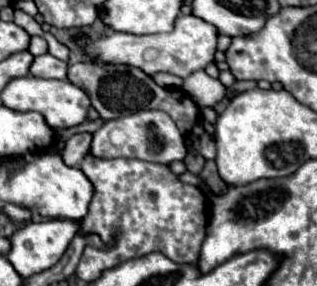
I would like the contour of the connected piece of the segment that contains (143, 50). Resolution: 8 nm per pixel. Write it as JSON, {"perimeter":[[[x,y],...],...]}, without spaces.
{"perimeter":[[[178,16],[174,30],[168,34],[148,34],[148,36],[136,36],[136,34],[124,34],[124,32],[112,32],[98,40],[80,38],[80,44],[86,48],[90,60],[96,62],[122,62],[130,66],[138,66],[146,70],[146,74],[156,72],[170,72],[174,76],[186,78],[196,70],[204,70],[216,54],[216,42],[218,42],[218,30],[204,22],[198,16]]]}

